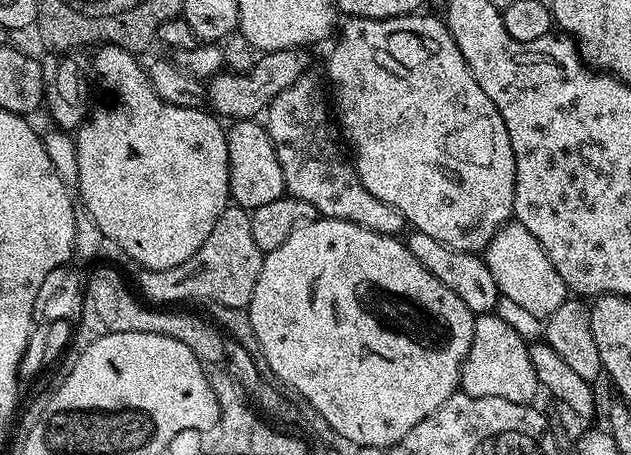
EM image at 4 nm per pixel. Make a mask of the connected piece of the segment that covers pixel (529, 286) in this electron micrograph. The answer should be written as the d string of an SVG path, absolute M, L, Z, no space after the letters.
M518 222L503 224L497 230L487 246L486 259L501 297L517 304L522 311L529 312L532 316L547 318L551 312L558 310L558 306L564 304L569 295L568 287L562 282L558 270L554 270L538 238L534 238L534 234L530 234L530 230Z

